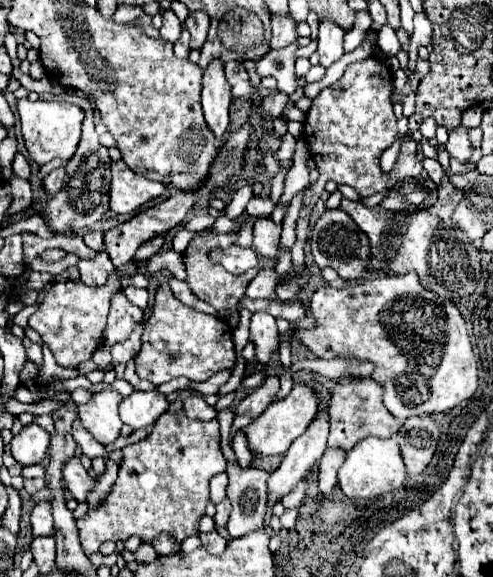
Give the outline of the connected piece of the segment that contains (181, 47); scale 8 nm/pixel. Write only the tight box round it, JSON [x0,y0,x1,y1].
[174,25,190,57]

